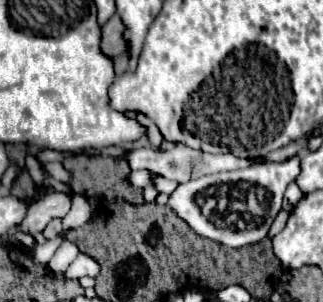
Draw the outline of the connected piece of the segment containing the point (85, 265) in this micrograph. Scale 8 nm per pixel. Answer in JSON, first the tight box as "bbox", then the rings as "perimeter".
{"bbox":[64,254,100,278],"perimeter":[[[78,254],[78,258],[68,266],[68,270],[64,272],[66,278],[82,278],[82,276],[92,276],[96,278],[100,272],[98,262],[92,256],[86,254]]]}

